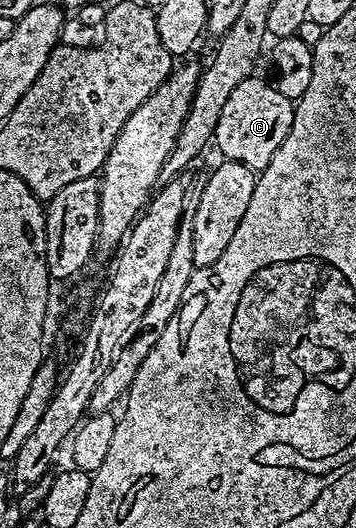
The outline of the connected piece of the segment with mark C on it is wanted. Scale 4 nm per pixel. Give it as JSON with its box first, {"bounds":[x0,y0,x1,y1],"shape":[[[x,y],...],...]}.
{"bounds":[213,77,294,173],"shape":[[[251,77],[240,81],[236,85],[232,97],[228,97],[224,110],[220,113],[220,121],[216,121],[213,142],[218,143],[218,151],[222,154],[223,160],[244,165],[248,170],[260,173],[276,157],[276,149],[284,145],[284,137],[288,137],[288,129],[292,129],[294,120],[294,103],[284,93],[280,93],[273,82],[265,83],[259,77]]]}

